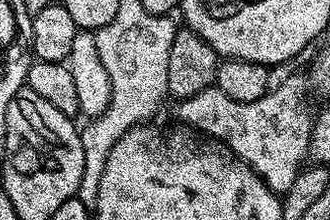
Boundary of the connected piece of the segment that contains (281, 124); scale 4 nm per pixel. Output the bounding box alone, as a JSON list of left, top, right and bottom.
[178,73,313,193]

